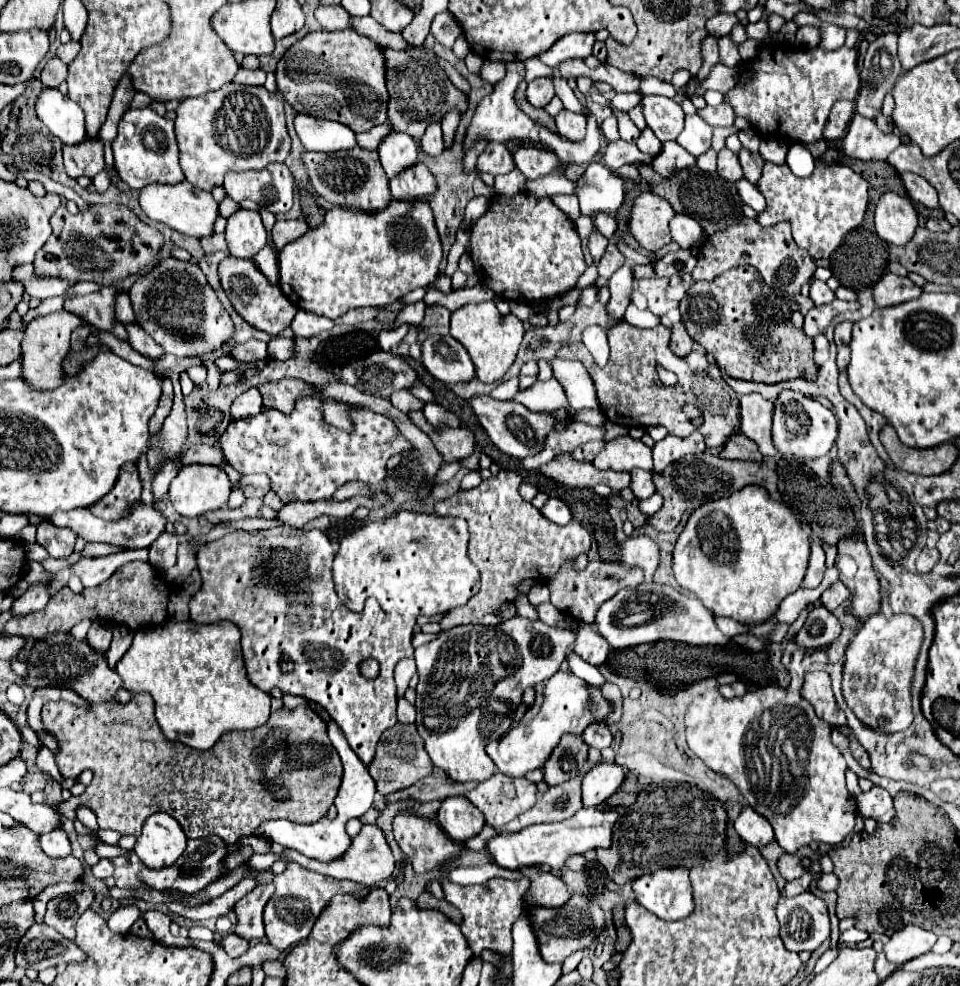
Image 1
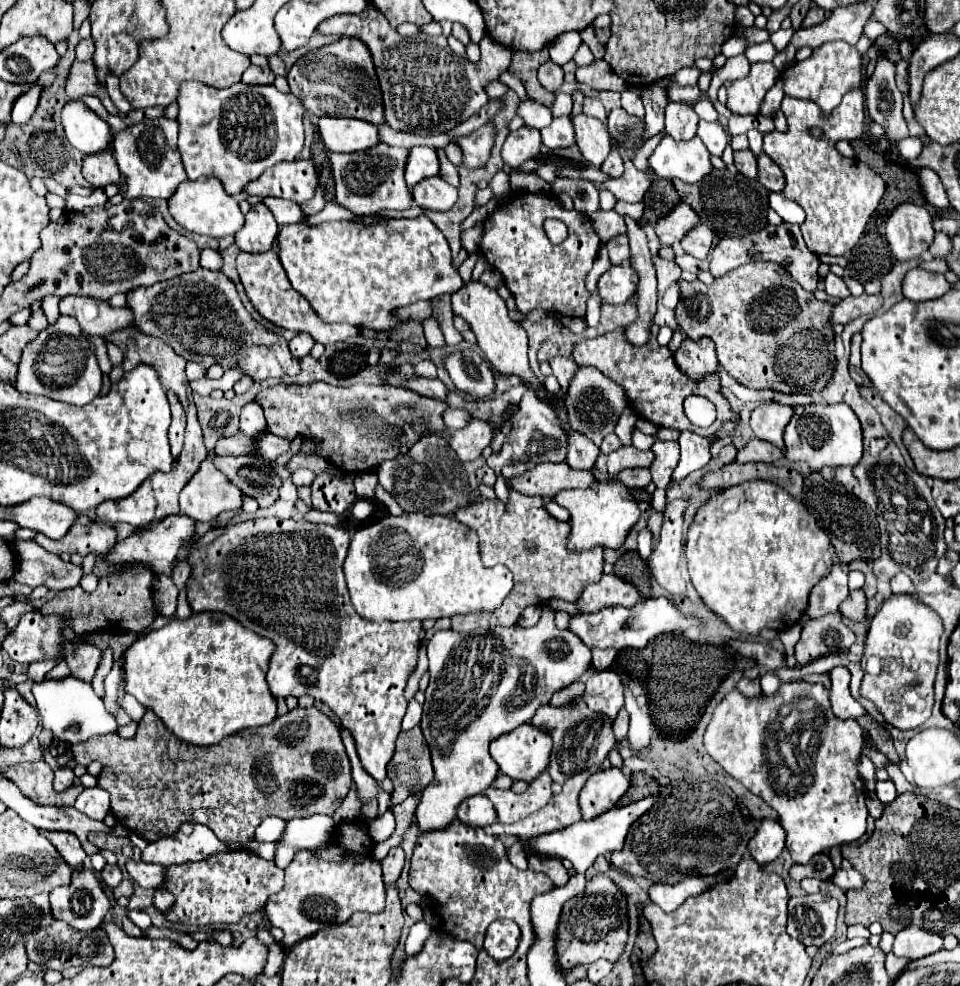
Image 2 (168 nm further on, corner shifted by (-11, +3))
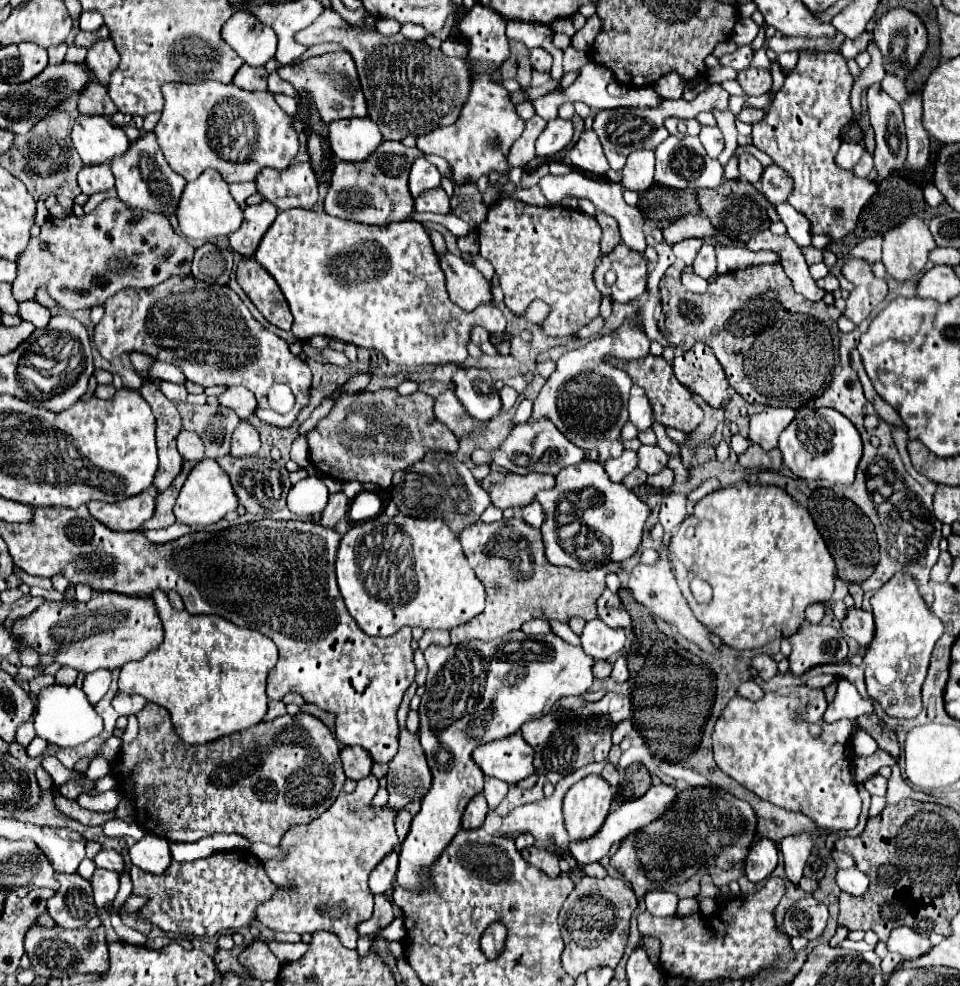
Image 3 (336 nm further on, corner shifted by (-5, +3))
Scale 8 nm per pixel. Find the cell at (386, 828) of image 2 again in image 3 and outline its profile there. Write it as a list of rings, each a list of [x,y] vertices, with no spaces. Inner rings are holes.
[[[413,682],[402,699],[402,702],[398,708],[397,718],[398,724],[400,726],[400,750],[398,750],[398,754],[392,758],[392,762],[388,764],[388,776],[386,776],[386,780],[388,780],[388,806],[390,808],[404,808],[408,802],[412,802],[412,800],[418,800],[420,802],[420,798],[430,790],[430,784],[432,784],[432,776],[430,776],[430,770],[428,770],[428,764],[426,764],[426,758],[424,758],[424,750],[422,750],[422,746],[420,746],[420,740],[418,740],[418,734],[412,734],[412,732],[408,732],[406,730],[406,719],[408,713],[410,711],[410,702],[412,698],[416,694],[416,690],[418,685],[416,682]]]

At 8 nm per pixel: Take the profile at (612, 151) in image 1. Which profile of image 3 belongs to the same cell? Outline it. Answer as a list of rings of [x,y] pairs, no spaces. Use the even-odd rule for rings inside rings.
[[[668,136],[658,148],[656,148],[656,182],[662,186],[670,186],[670,188],[692,188],[692,190],[700,190],[700,188],[718,188],[722,184],[724,172],[718,160],[708,158],[708,154],[704,152],[700,140],[694,138],[674,138]]]

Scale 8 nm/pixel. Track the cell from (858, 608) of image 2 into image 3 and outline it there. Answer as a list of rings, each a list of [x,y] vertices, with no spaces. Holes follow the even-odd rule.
[[[848,608],[848,614],[844,616],[842,632],[850,638],[854,638],[862,648],[866,648],[872,642],[874,636],[874,618],[872,612],[866,612],[862,608]]]

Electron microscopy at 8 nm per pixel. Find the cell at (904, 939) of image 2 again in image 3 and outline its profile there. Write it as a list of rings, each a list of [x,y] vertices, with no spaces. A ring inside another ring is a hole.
[[[900,926],[900,928],[892,930],[886,946],[888,946],[888,952],[898,952],[902,956],[902,960],[920,958],[922,954],[926,954],[932,948],[928,938],[924,938],[922,934],[918,934],[916,930],[912,930],[908,926]]]

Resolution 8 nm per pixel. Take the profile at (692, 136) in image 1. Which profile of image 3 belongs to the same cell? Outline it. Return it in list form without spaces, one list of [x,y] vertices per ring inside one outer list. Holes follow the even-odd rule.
[[[702,126],[700,130],[700,142],[706,148],[710,158],[718,158],[718,154],[724,148],[724,140],[722,140],[722,132],[718,130],[718,126]]]

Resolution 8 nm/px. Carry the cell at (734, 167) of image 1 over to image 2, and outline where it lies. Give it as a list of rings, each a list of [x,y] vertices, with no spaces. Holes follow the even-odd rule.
[[[752,150],[734,152],[734,164],[746,178],[756,178],[758,176],[758,164],[756,164],[756,156],[752,154]]]

